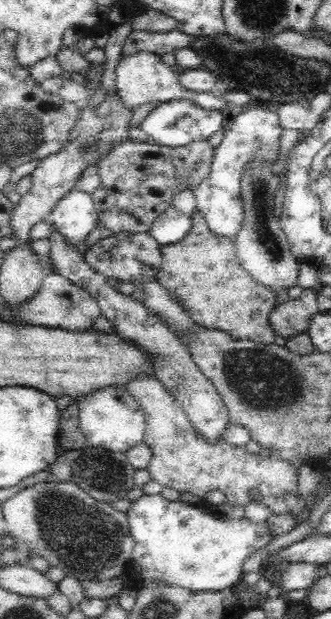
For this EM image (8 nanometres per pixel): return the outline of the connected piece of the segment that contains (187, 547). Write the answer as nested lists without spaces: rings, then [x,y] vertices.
[[[144,494],[131,503],[125,512],[135,541],[129,563],[140,567],[140,580],[135,579],[132,586],[139,588],[144,581],[156,581],[192,592],[217,592],[236,584],[241,579],[244,561],[272,541],[266,521],[214,519],[206,511],[207,506],[202,507],[172,503],[161,494]]]

